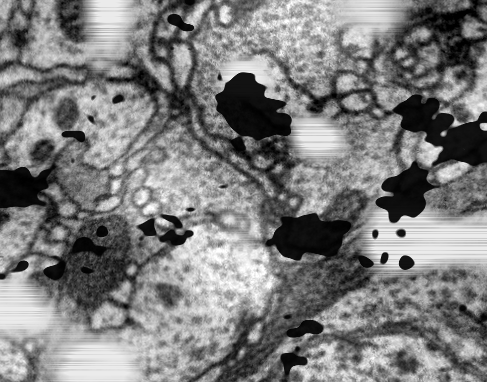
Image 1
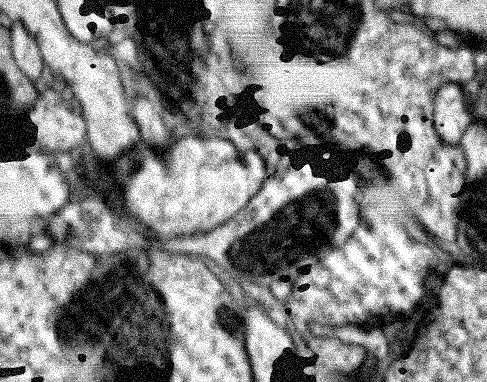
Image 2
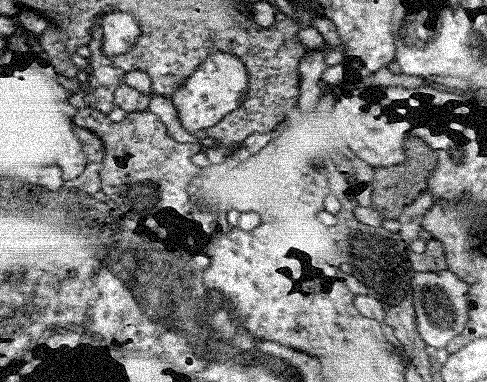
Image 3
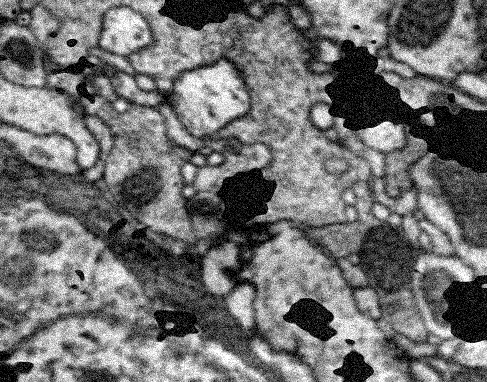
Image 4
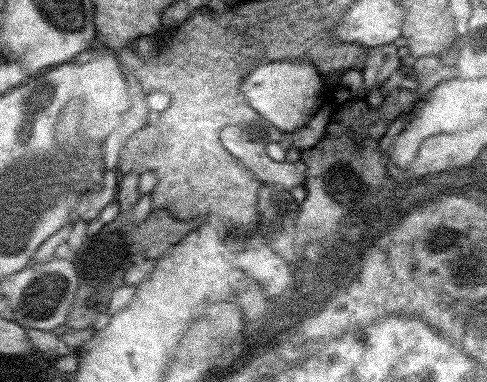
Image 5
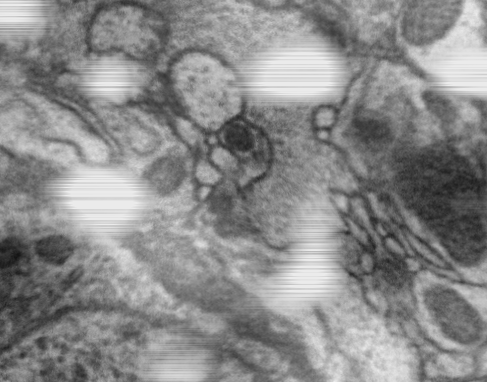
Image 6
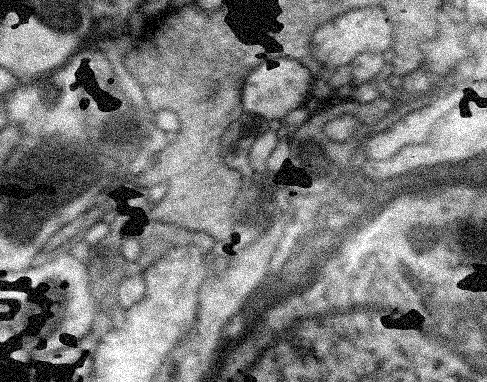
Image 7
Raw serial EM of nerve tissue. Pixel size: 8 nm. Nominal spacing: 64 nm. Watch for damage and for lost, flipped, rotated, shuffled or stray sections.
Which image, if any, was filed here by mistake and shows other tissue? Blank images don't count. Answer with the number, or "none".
2

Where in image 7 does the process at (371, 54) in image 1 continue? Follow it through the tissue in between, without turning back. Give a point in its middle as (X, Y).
(338, 41)

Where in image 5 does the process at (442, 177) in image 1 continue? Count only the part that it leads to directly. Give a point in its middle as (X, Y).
(442, 152)

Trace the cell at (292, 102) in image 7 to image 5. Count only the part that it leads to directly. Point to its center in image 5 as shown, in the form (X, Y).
(285, 94)

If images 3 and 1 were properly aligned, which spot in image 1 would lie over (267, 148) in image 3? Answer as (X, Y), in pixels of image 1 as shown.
(209, 146)

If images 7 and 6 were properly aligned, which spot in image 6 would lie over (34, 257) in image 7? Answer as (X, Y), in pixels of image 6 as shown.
(456, 273)

